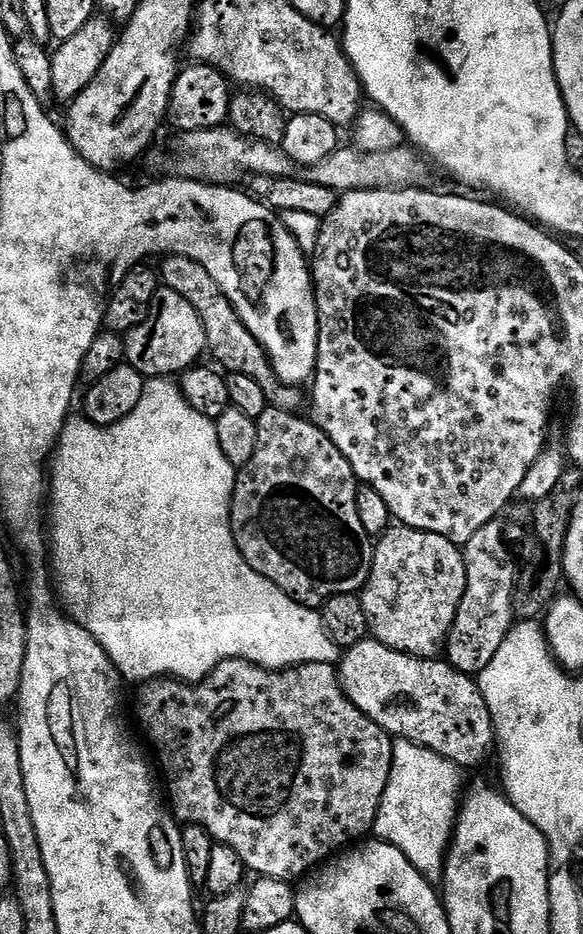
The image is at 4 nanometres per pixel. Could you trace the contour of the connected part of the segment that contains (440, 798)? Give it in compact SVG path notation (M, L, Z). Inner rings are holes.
M403 738L392 741L392 765L386 790L376 815L374 836L390 846L398 846L402 854L428 880L444 879L450 845L462 809L460 791L464 788L461 769L442 758L434 750Z

